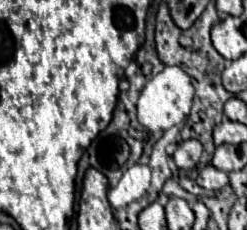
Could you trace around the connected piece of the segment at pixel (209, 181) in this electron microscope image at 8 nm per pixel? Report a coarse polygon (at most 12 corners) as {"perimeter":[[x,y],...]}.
{"perimeter":[[207,165],[199,171],[197,183],[203,189],[221,191],[229,177],[225,171]]}

